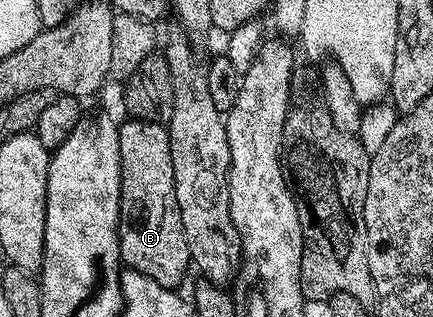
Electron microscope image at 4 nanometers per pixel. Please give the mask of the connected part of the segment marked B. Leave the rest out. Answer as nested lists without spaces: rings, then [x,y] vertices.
[[[155,120],[125,121],[120,124],[120,259],[127,267],[138,270],[138,274],[154,278],[158,286],[176,290],[190,269],[192,255],[174,194],[176,183],[168,129]]]

